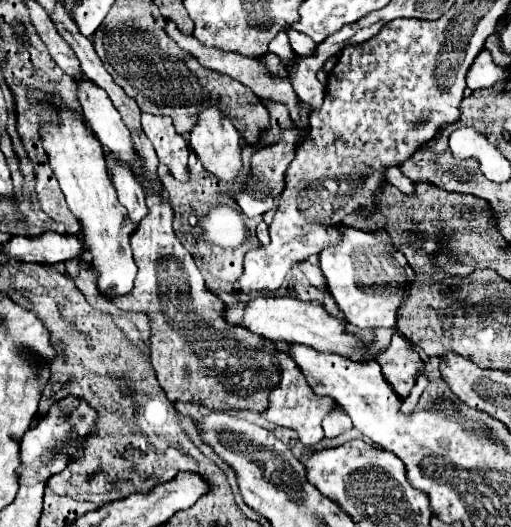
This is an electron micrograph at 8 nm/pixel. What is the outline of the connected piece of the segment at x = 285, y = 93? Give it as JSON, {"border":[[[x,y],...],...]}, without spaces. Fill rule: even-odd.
{"border":[[[166,20],[166,32],[168,36],[172,36],[172,40],[176,40],[176,44],[186,50],[190,56],[196,56],[196,60],[200,62],[200,66],[208,68],[208,70],[214,70],[214,72],[220,72],[220,74],[226,74],[238,82],[242,82],[246,88],[250,88],[256,96],[260,96],[264,100],[264,104],[270,104],[270,102],[278,102],[278,104],[284,104],[288,108],[291,119],[294,123],[300,123],[300,100],[298,100],[298,94],[294,92],[292,84],[288,80],[274,80],[268,76],[268,70],[260,64],[260,60],[256,58],[246,58],[246,56],[240,56],[240,54],[232,54],[232,52],[220,52],[218,48],[208,48],[204,44],[200,44],[196,38],[192,36],[184,36],[176,24],[172,24],[172,20]]]}

